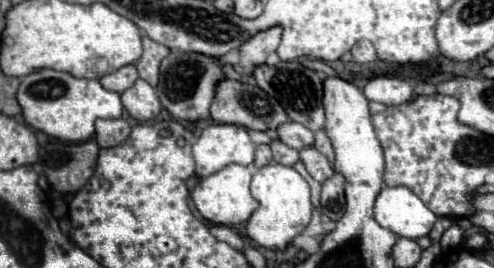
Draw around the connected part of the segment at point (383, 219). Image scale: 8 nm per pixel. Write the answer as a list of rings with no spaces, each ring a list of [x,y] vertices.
[[[384,186],[376,198],[374,216],[382,228],[410,240],[428,236],[436,222],[436,214],[430,212],[424,202],[404,186]]]

